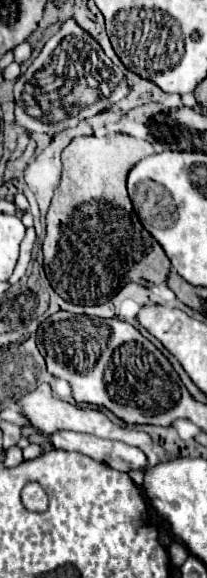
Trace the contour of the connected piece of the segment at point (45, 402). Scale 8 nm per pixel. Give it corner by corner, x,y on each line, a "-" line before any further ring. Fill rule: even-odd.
39,384
33,392
25,394
19,404
21,404
23,414
33,422
33,426
37,426
39,430
49,432
49,434
55,434
55,432
59,432
59,430
73,430
73,432
93,434
93,436
99,436
99,438
121,440
121,442
127,442
127,444
131,444
131,446
139,446
139,448
143,448
143,450
147,450
145,446
149,446
149,444
145,442
145,438
147,438
149,434
139,432
139,430
131,430
131,428
117,426
117,424
113,424
101,410
83,408
83,406
77,406
77,404
63,402
63,400
59,400
59,398
53,396
49,384

